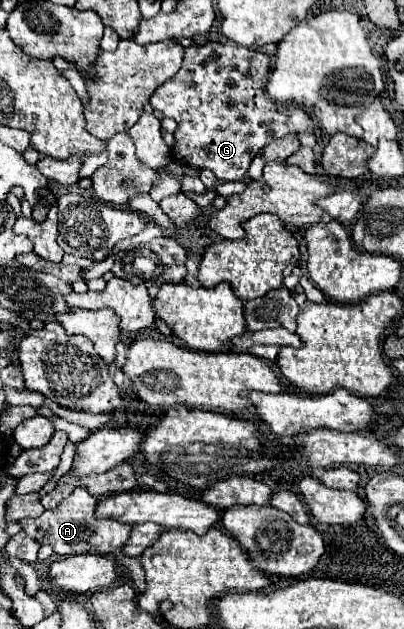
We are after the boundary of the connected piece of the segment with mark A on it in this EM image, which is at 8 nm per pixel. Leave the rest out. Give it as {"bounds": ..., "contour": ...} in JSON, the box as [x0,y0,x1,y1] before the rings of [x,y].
{"bounds":[22,488,146,594],"contour":[[[76,488],[68,498],[62,500],[62,504],[58,508],[46,510],[38,518],[22,520],[22,528],[36,542],[50,544],[54,548],[54,552],[60,554],[60,556],[72,556],[72,554],[112,554],[114,558],[118,558],[118,562],[122,566],[126,566],[130,570],[134,586],[142,594],[146,590],[144,588],[146,586],[146,582],[144,582],[144,568],[140,566],[138,558],[122,554],[122,548],[124,548],[124,544],[130,538],[132,524],[122,524],[122,522],[116,522],[116,520],[110,520],[110,518],[98,518],[94,514],[96,504],[98,504],[96,496],[92,496],[86,488]]]}

